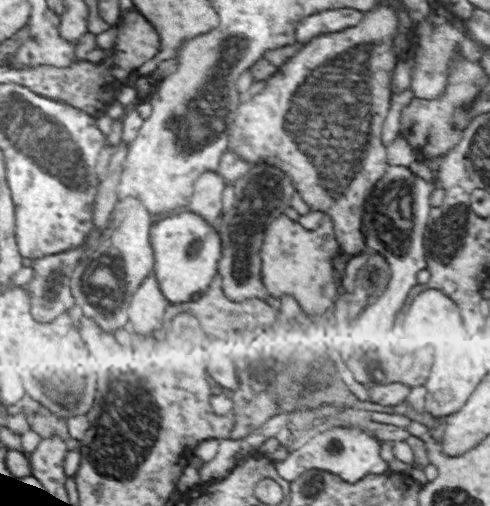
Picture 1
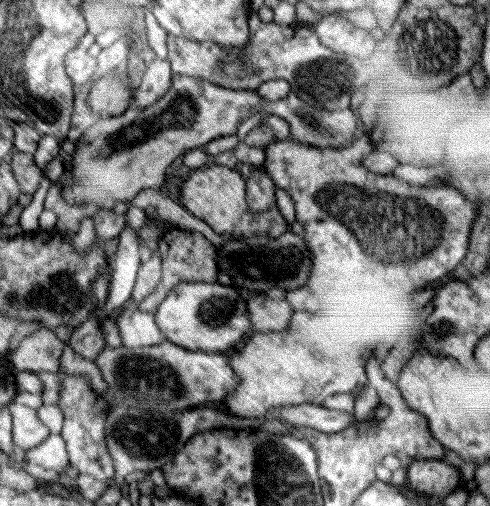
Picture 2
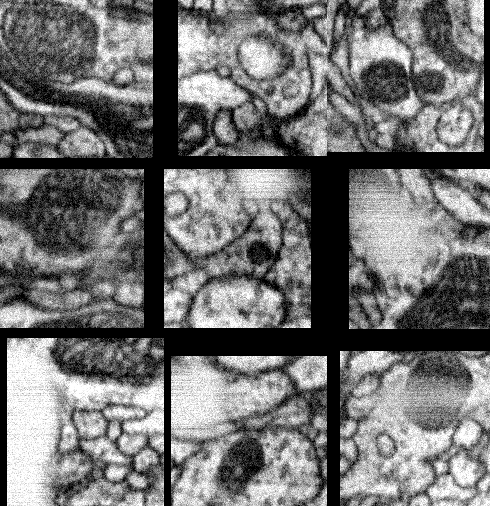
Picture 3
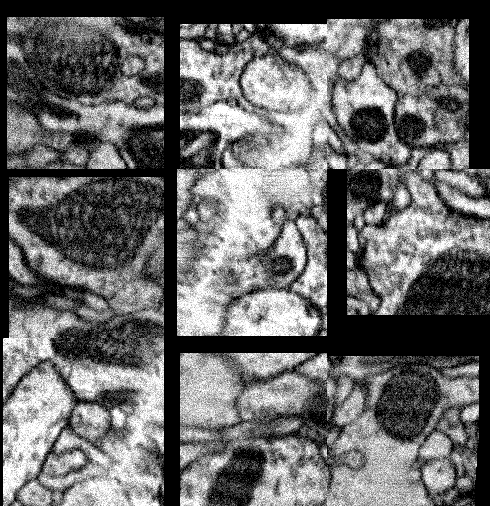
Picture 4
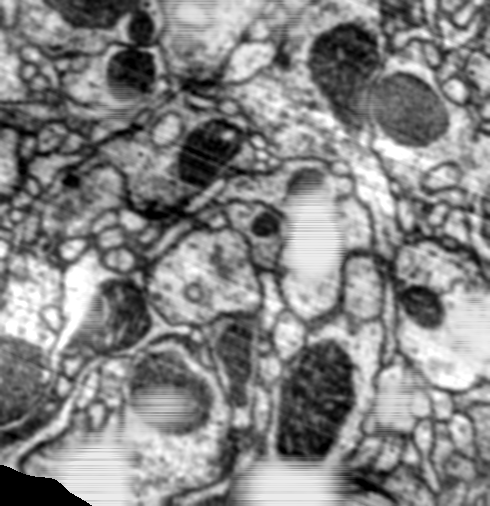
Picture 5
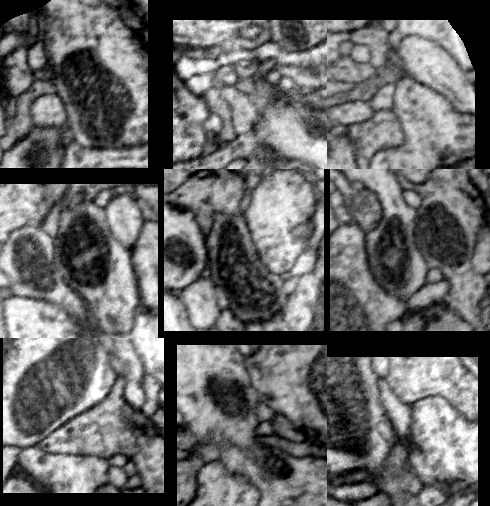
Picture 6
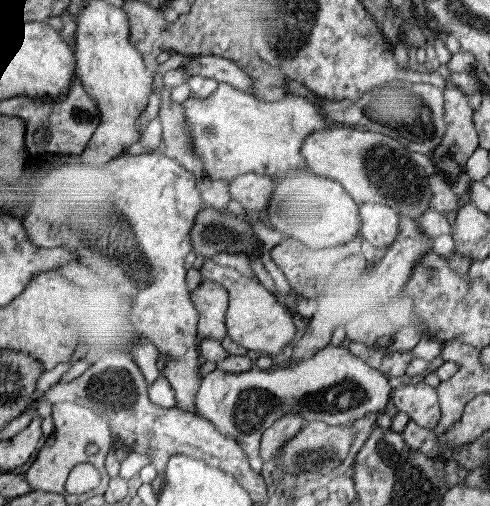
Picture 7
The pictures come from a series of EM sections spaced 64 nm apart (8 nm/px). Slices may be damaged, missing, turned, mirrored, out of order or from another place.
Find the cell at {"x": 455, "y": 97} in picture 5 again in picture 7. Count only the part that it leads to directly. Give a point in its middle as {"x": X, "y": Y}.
{"x": 478, "y": 165}

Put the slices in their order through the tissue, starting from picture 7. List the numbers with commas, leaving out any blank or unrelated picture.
7, 2, 6, 1, 4, 3, 5

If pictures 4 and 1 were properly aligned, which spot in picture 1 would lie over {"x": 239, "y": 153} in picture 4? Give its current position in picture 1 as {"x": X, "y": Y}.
{"x": 373, "y": 266}

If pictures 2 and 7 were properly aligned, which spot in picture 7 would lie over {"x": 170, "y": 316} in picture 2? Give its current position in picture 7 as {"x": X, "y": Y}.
{"x": 337, "y": 219}

